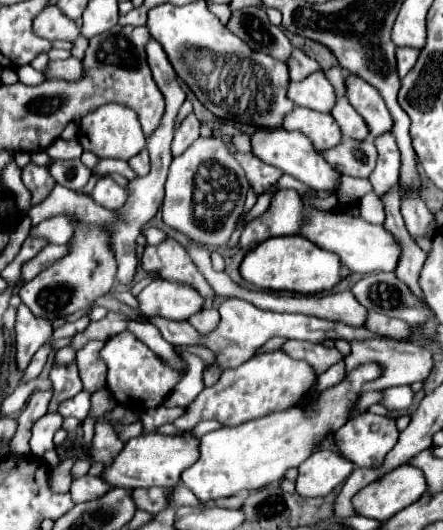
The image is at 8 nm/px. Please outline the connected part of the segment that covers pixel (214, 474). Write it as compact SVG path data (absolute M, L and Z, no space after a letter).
M363 365L363 367L357 367L343 383L339 383L337 387L329 389L329 391L323 391L317 405L309 411L303 411L301 407L291 407L289 411L279 411L279 413L271 413L271 415L265 415L265 417L259 417L259 419L253 419L249 423L241 423L237 427L221 427L217 431L211 431L207 435L203 435L199 439L199 459L181 473L181 481L201 499L201 501L207 501L207 499L219 499L219 497L229 497L229 495L235 495L243 489L247 491L255 491L259 487L265 487L277 479L281 479L285 475L285 471L289 467L299 467L311 453L313 453L313 447L315 443L327 433L327 431L335 431L339 429L341 425L347 423L347 411L349 407L353 405L355 397L357 397L357 391L361 387L361 383L365 381L371 381L371 379L377 379L381 375L381 369L377 365Z

